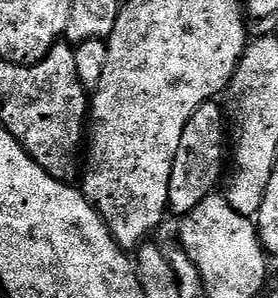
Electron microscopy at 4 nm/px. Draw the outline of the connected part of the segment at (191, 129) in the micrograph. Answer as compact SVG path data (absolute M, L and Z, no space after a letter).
M213 101L201 105L194 117L186 121L186 129L182 129L182 141L174 157L174 169L170 173L168 206L173 216L183 217L197 209L202 201L217 194L219 187L216 186L219 183L221 186L225 178L226 164L230 159L230 139L224 136L228 127L224 124L224 111L218 104Z

